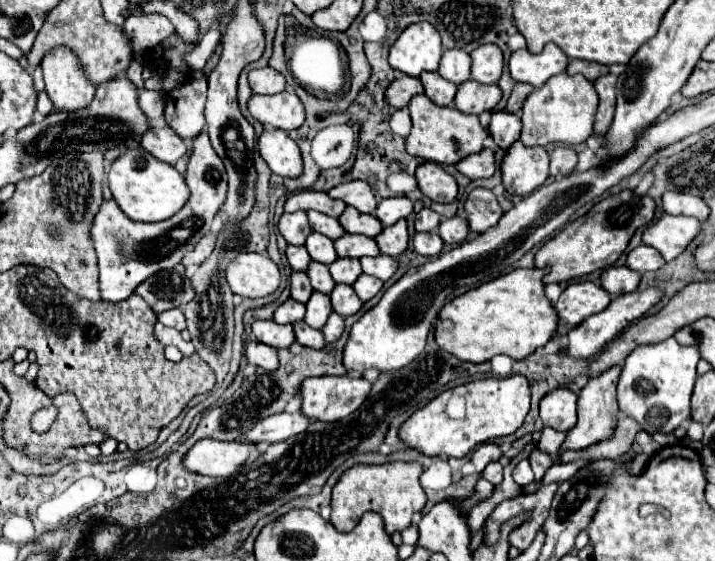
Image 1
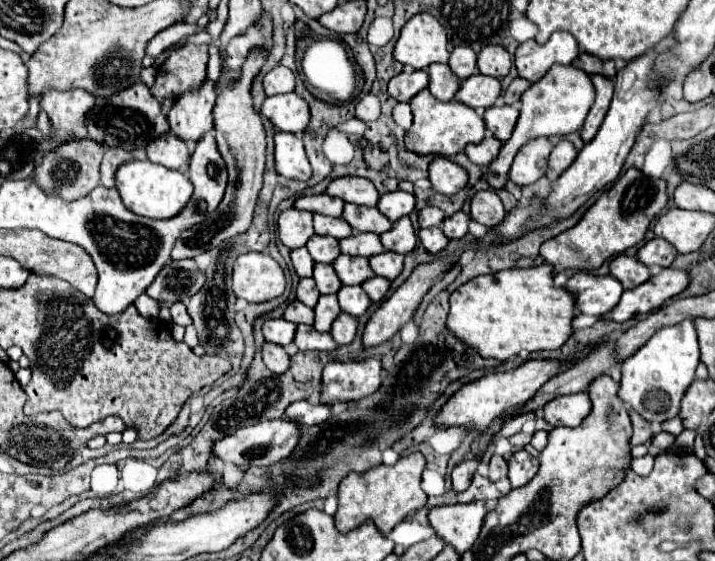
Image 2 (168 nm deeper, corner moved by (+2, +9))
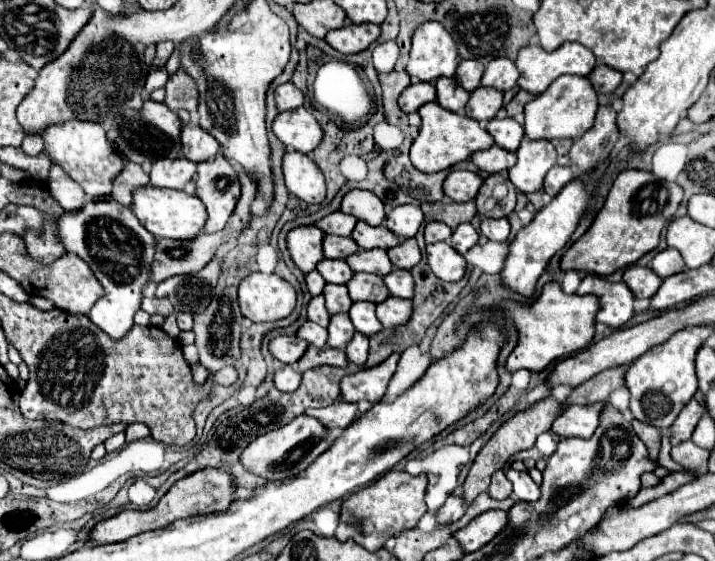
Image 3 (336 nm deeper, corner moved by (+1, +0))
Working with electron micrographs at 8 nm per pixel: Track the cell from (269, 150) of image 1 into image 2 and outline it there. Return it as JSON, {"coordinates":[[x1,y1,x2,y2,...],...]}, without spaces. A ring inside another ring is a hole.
{"coordinates":[[287,132,275,134,275,162,277,162,277,172,285,178,305,182,313,174,303,142,295,134,287,134]]}

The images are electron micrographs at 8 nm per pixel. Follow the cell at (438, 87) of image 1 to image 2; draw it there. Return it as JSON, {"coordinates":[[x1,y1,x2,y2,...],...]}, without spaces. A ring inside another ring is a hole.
{"coordinates":[[447,64,429,66,429,92,435,98,439,98,443,102,453,100,459,86,461,86,459,78,451,72,451,68]]}

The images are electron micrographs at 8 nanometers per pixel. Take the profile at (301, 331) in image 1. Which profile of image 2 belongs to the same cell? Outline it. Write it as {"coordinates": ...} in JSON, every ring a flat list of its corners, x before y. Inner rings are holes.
{"coordinates":[[297,326,295,344,299,350,335,350,337,342,331,338,331,334,319,334,313,326]]}

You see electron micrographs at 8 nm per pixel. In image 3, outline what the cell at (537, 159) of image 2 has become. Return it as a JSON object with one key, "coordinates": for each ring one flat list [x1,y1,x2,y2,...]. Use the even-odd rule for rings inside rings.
{"coordinates":[[522,141,516,151,518,161,508,171,510,181,522,193,540,191,548,169,556,163,556,151,550,141]]}

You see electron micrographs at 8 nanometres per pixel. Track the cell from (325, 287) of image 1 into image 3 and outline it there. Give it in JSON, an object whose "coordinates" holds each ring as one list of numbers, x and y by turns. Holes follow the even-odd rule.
{"coordinates":[[326,283,324,297,326,297,326,309,328,309,330,315,334,315,334,313,346,313,348,307,352,305,352,299,348,297,348,289,344,285]]}

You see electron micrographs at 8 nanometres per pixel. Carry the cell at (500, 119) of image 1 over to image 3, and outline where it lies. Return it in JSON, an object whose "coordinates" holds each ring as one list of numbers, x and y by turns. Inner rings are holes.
{"coordinates":[[492,119,486,125,486,131,494,137,496,145,506,151,516,151,520,145,520,139,524,137,524,129,516,119]]}

